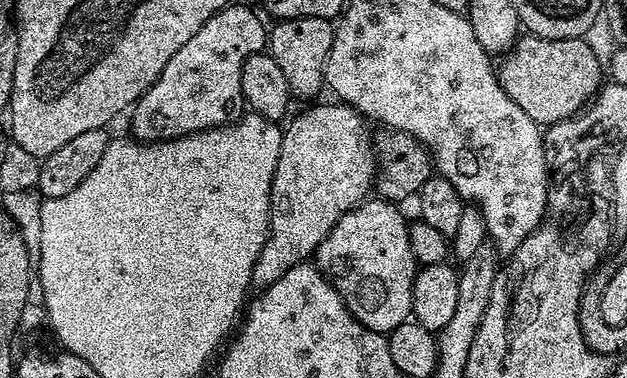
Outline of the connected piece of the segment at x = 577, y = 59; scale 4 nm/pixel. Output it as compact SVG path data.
M524 35L516 41L515 45L507 51L505 60L498 65L498 76L500 85L534 119L536 124L541 127L553 125L558 121L565 121L579 113L602 88L606 73L600 70L600 57L587 45L584 37L571 37L570 39L546 39L545 37L533 37Z

